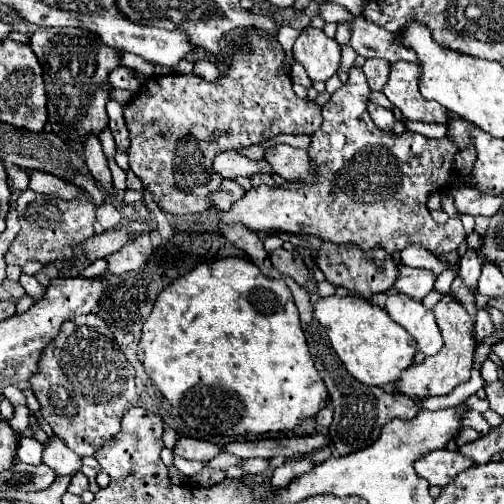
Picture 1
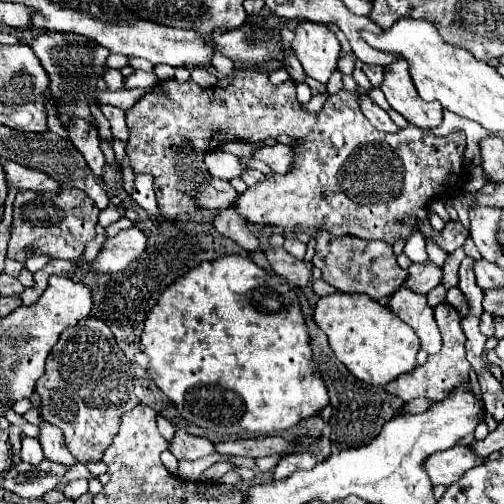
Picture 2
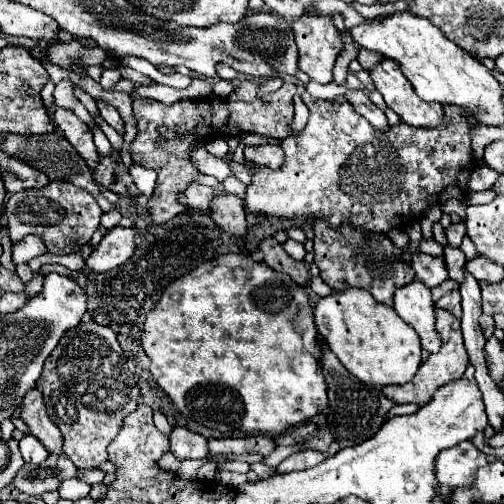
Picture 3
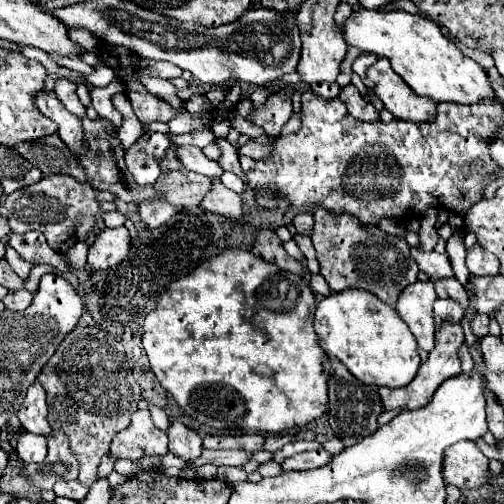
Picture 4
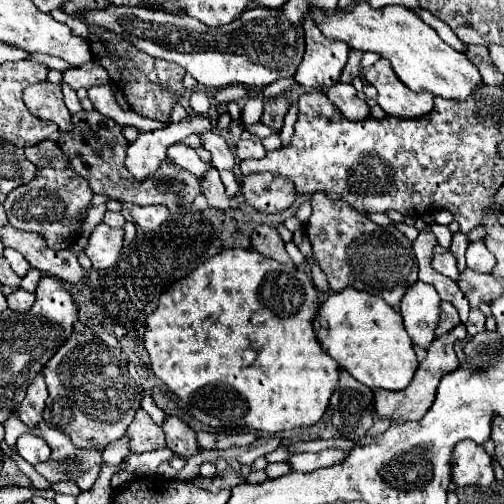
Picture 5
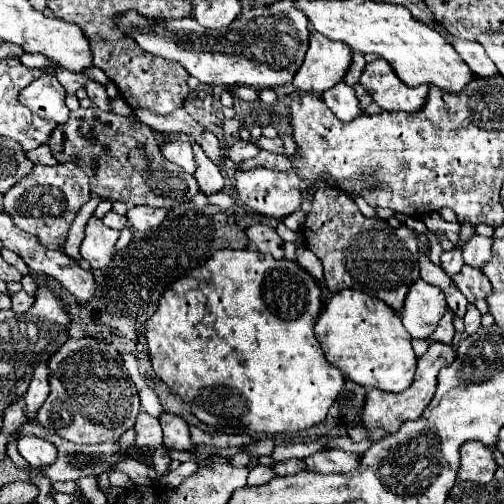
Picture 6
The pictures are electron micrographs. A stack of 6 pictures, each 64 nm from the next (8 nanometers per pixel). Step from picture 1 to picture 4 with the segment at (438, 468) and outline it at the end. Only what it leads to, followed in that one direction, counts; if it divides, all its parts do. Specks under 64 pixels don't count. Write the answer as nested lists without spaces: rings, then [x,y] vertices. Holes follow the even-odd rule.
[[[458,442],[444,450],[442,476],[446,484],[452,484],[460,490],[480,488],[490,476],[488,458],[474,442]]]

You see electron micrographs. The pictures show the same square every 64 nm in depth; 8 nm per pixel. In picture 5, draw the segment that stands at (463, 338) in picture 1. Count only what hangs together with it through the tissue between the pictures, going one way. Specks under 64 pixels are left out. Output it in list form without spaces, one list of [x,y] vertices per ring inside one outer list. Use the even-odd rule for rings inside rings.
[[[458,324],[450,332],[446,332],[442,336],[436,336],[434,342],[428,348],[426,360],[420,362],[418,372],[412,378],[408,388],[396,390],[396,392],[394,390],[374,390],[374,396],[376,396],[376,416],[388,416],[394,422],[418,420],[432,406],[432,400],[434,400],[434,394],[436,394],[436,388],[438,388],[442,376],[446,376],[446,374],[450,374],[450,372],[454,372],[458,368],[458,358],[456,358],[456,352],[454,352],[454,344],[458,340],[466,338],[466,336],[468,336],[468,332],[466,332],[464,324]]]

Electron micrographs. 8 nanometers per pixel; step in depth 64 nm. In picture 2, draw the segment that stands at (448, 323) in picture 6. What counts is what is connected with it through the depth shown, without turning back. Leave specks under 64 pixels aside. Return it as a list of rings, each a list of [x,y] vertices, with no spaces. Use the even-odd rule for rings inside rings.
[[[454,286],[454,288],[448,290],[446,302],[450,302],[454,308],[458,308],[458,312],[462,312],[462,316],[468,314],[468,300],[464,298],[464,292],[458,286]]]

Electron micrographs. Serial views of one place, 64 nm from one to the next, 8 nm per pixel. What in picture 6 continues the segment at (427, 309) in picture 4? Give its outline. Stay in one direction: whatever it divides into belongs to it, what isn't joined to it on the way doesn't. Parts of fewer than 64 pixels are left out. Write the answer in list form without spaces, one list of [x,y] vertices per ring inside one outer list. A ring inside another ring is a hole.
[[[416,280],[416,284],[412,284],[404,300],[402,324],[412,338],[428,340],[444,312],[446,300],[442,290],[424,280]]]

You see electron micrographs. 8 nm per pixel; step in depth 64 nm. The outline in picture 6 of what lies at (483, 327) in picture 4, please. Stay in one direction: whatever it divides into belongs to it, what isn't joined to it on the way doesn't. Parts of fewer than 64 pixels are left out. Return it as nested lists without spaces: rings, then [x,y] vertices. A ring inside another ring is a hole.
[[[474,304],[468,306],[468,312],[464,316],[464,324],[466,324],[466,334],[474,334],[482,326],[482,314]]]

